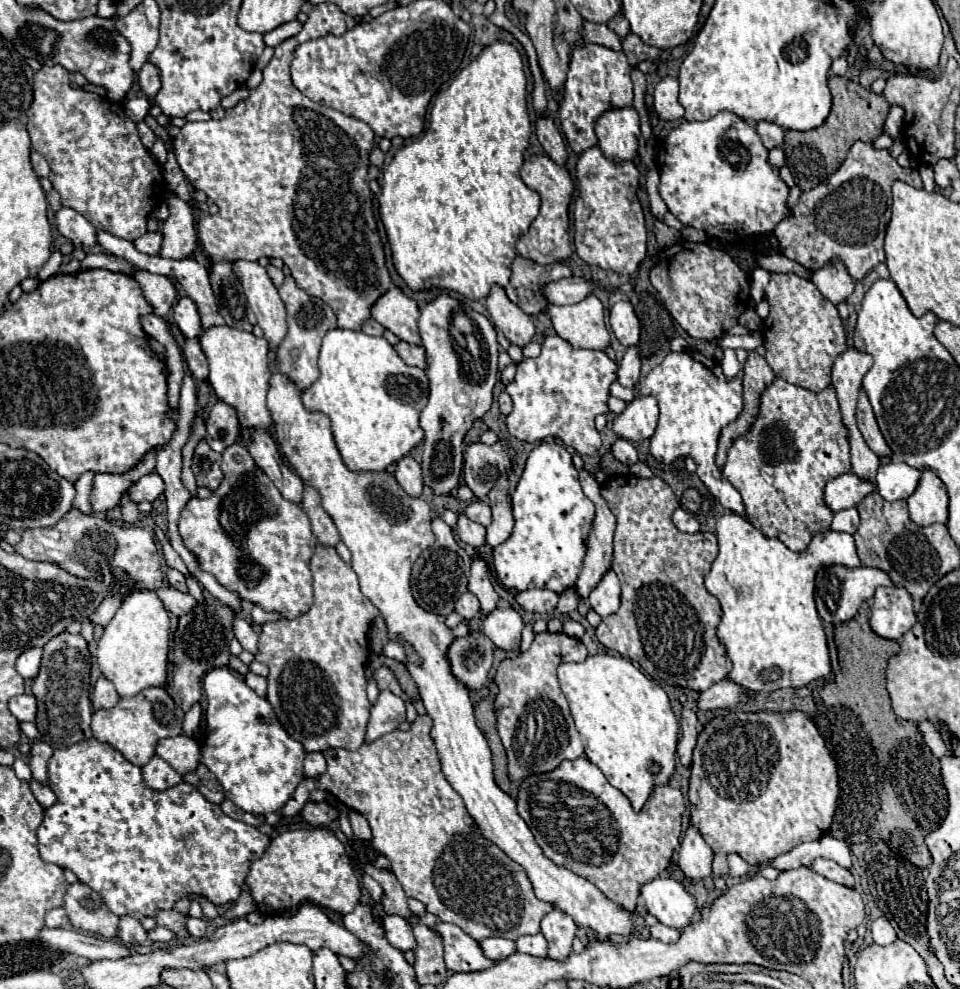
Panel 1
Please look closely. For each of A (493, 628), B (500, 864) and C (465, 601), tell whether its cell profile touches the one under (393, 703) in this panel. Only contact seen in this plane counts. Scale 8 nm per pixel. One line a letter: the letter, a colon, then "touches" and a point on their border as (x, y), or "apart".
A: apart
B: touches (381, 735)
C: apart

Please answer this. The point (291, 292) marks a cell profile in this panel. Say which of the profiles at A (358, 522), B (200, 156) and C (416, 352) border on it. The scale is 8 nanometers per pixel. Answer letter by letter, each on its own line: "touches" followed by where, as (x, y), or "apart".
A: touches (281, 342)
B: touches (314, 296)
C: apart

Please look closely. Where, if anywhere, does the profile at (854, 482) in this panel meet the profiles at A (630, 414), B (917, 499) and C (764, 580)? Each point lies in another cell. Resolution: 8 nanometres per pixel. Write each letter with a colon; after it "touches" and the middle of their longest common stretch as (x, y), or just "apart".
A: apart
B: apart
C: apart

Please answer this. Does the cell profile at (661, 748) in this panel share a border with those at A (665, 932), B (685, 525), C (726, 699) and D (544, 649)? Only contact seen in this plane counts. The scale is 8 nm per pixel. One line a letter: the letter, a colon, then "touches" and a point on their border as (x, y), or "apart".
A: apart
B: apart
C: apart
D: touches (567, 699)

